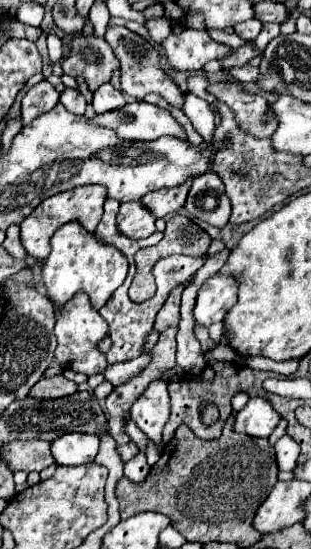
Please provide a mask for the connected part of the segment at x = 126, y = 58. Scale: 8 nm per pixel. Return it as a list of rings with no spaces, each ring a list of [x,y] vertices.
[[[111,27],[107,29],[107,43],[113,47],[117,59],[121,61],[121,85],[123,91],[135,99],[143,99],[149,93],[157,93],[163,99],[167,99],[173,107],[181,107],[183,105],[183,93],[177,89],[177,85],[171,81],[169,75],[165,75],[165,71],[161,69],[159,63],[159,53],[153,45],[149,45],[147,41],[143,41],[139,35],[135,35],[133,31],[129,31],[127,27]]]

